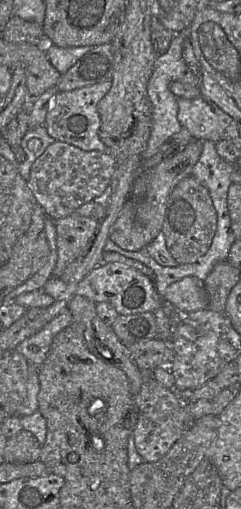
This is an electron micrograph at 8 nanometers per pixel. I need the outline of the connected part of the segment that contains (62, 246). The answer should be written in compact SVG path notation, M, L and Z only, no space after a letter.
M72 213L54 220L57 261L52 277L60 278L65 268L87 249L100 221Z

